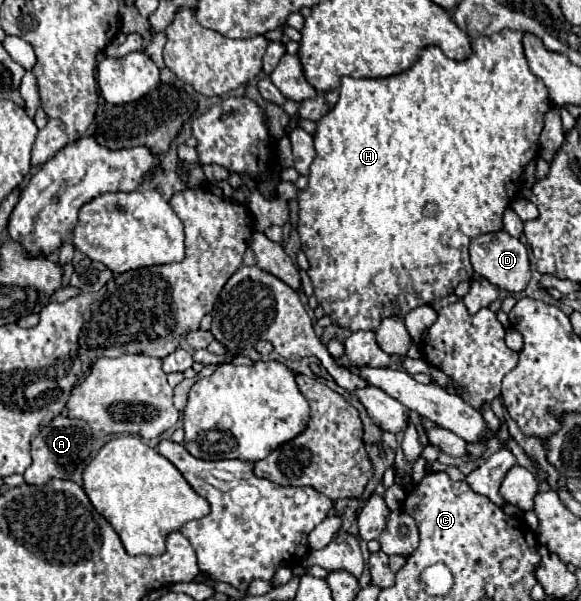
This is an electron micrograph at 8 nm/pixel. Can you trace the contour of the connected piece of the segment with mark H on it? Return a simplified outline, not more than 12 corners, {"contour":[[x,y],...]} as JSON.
{"contour":[[522,32],[340,82],[298,236],[332,324],[474,276],[538,156]]}

